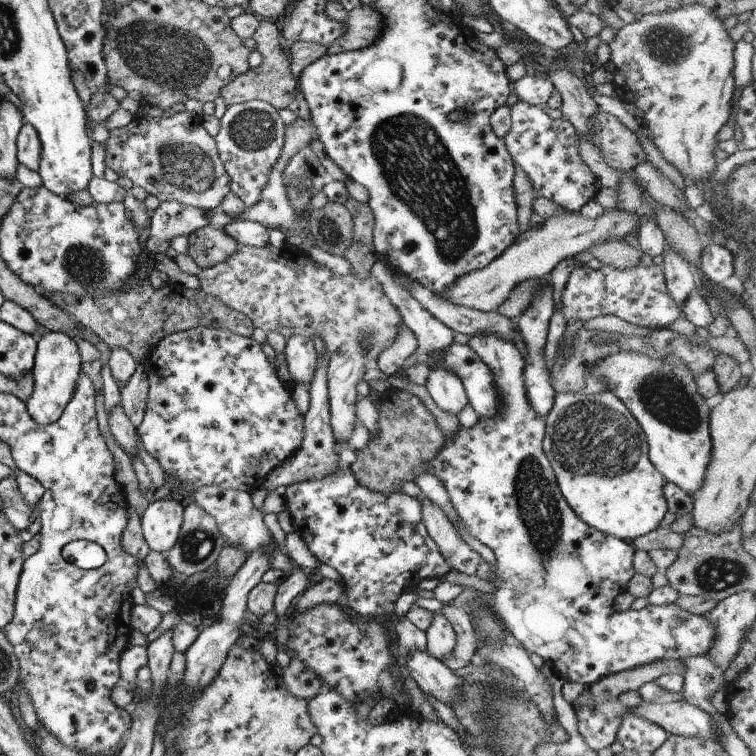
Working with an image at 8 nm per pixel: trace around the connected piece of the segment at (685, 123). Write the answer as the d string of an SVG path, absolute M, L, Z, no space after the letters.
M690 4L686 7L679 7L676 9L669 9L662 13L644 13L639 19L634 20L630 23L625 23L620 28L613 40L607 44L610 50L609 64L613 66L615 72L621 72L619 76L623 76L621 80L621 86L623 84L633 84L635 90L627 90L625 98L629 102L633 102L635 108L639 109L643 122L647 125L648 131L650 132L649 140L657 147L660 155L667 160L667 162L673 166L675 170L686 180L686 183L695 183L696 181L705 182L709 175L713 172L715 165L718 160L713 158L713 149L716 147L717 141L715 140L715 134L723 124L726 124L729 120L729 108L731 102L731 96L733 96L733 76L731 70L733 70L733 48L735 43L729 39L725 28L723 27L722 20L718 19L707 7L700 4Z

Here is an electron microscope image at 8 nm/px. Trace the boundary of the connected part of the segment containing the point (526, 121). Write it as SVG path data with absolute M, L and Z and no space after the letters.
M518 100L510 108L510 121L511 124L503 138L503 142L508 154L511 155L514 166L519 166L521 170L525 171L532 184L535 196L545 197L567 211L579 211L583 204L590 198L594 198L599 186L595 176L577 153L579 137L568 120L563 117L551 119L541 107L528 105Z

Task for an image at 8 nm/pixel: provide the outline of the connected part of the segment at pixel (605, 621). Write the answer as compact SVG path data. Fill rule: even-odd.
M473 335L469 338L467 345L471 347L471 350L479 357L479 360L487 366L494 378L494 387L498 394L496 415L490 416L489 418L479 417L478 421L470 428L458 426L454 434L450 437L444 437L442 445L433 455L433 458L426 462L425 473L437 477L437 480L443 485L451 506L454 508L456 516L463 523L465 530L494 554L496 563L491 568L494 572L492 575L493 586L496 591L493 592L493 600L489 600L489 610L496 616L496 619L501 622L508 636L519 641L527 652L534 652L537 656L540 656L543 662L548 663L552 670L564 681L576 681L585 686L594 683L601 677L655 661L671 659L684 661L689 657L707 656L708 650L712 647L716 636L712 624L708 623L708 620L703 615L691 614L690 612L680 609L675 603L659 606L648 604L637 612L629 610L625 613L620 613L613 608L614 598L619 593L625 592L627 580L634 574L632 556L635 548L633 548L628 541L619 540L614 536L603 534L603 532L599 532L599 530L587 526L587 523L579 520L579 517L565 502L557 486L551 465L542 449L542 438L545 436L544 419L531 408L526 397L524 380L522 379L524 359L521 357L521 354L519 354L519 350L515 348L513 343L500 339L499 337L494 337L493 335Z

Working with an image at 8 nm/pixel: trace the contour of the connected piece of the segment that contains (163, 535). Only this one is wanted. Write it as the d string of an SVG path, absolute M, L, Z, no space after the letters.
M152 494L140 518L140 529L149 550L165 554L178 537L183 507L166 495Z

